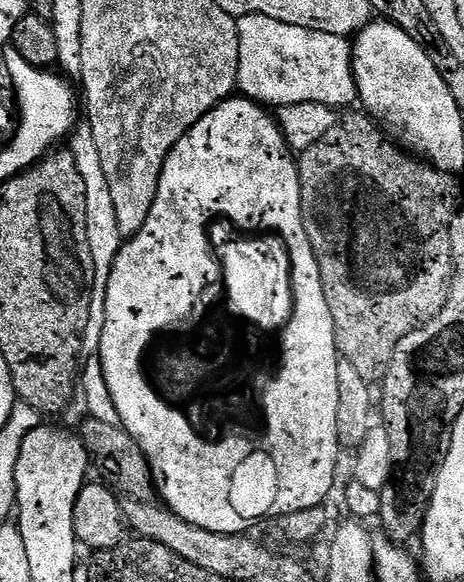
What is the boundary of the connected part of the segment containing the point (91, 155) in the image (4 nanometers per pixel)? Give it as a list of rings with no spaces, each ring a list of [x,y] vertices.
[[[80,123],[75,126],[70,137],[70,148],[78,163],[78,172],[82,174],[82,183],[86,183],[86,239],[90,239],[90,256],[94,258],[94,291],[90,299],[92,314],[86,323],[86,335],[82,339],[82,354],[85,358],[90,358],[100,352],[102,331],[106,327],[106,291],[122,238],[118,231],[118,214],[114,211],[114,198],[106,184],[102,159],[98,156],[98,147],[94,147],[94,135],[88,124]]]

